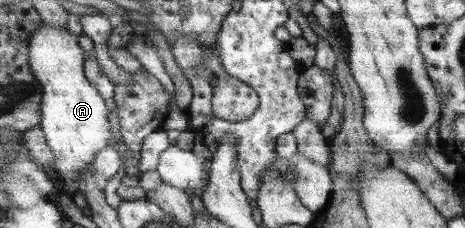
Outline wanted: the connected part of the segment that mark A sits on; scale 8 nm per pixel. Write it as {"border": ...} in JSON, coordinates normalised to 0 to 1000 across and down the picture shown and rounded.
{"border":[[[90,92],[90,114],[65,167],[65,276],[77,346],[86,351],[92,395],[90,544],[97,601],[114,675],[118,675],[118,746],[135,776],[140,811],[161,842],[172,816],[174,750],[191,741],[209,675],[239,632],[239,544],[234,544],[234,482],[226,434],[217,425],[211,386],[187,342],[187,232],[170,202],[166,158],[144,123],[118,123]]]}

